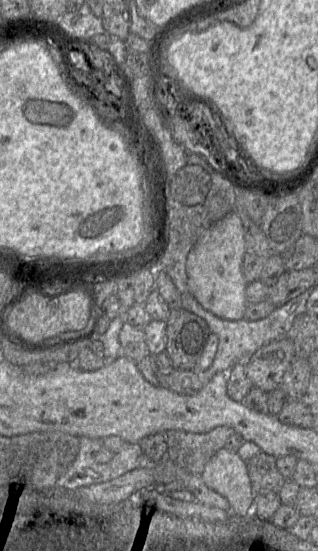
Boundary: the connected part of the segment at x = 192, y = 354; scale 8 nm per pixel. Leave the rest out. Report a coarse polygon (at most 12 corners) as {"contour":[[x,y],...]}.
{"contour":[[171,309],[165,352],[175,370],[196,370],[208,323]]}

